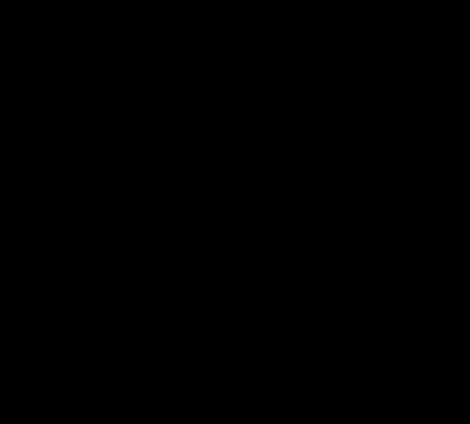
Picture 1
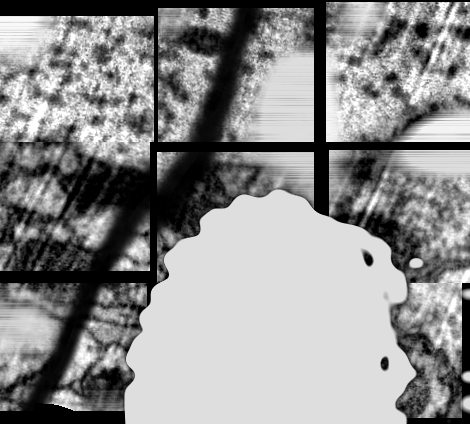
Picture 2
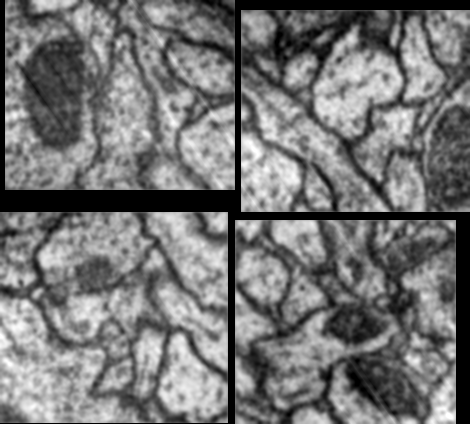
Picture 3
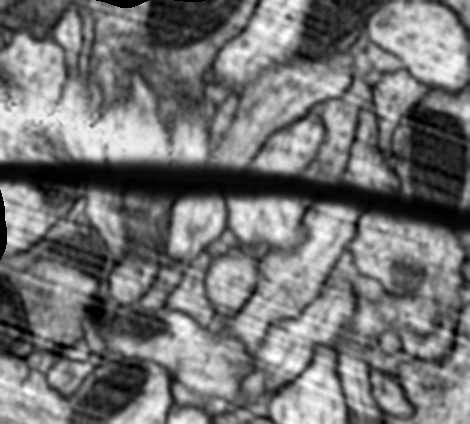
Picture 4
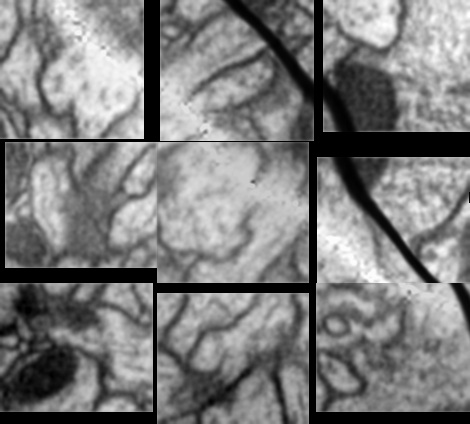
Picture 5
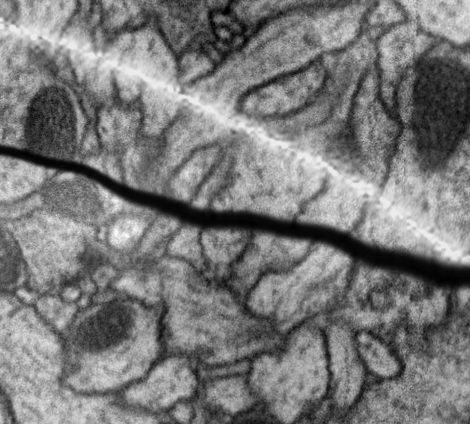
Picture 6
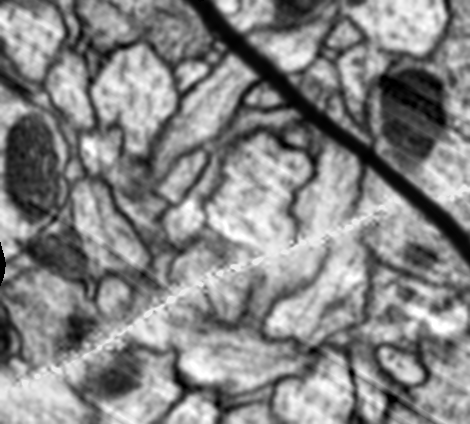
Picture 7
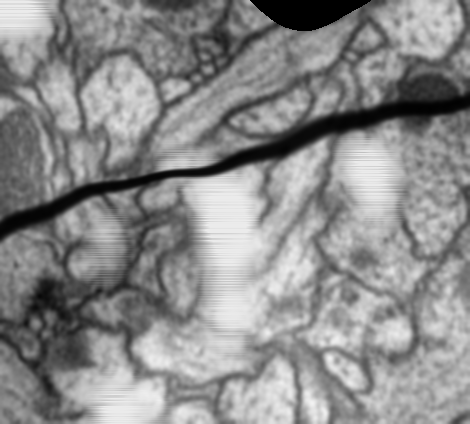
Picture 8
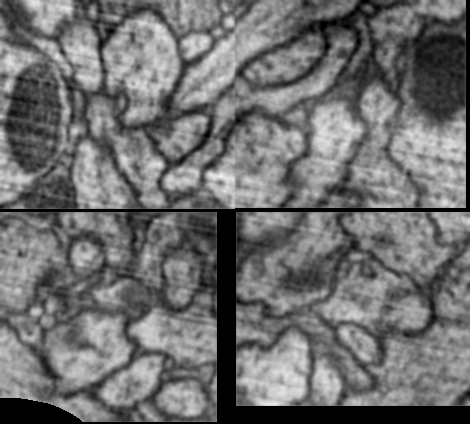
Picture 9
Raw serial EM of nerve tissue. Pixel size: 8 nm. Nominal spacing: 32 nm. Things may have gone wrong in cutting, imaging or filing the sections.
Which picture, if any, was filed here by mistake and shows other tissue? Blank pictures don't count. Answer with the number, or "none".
2

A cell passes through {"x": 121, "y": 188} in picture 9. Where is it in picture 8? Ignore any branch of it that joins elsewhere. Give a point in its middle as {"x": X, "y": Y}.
{"x": 83, "y": 217}

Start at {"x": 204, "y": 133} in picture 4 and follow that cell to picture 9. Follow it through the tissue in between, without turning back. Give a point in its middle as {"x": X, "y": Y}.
{"x": 193, "y": 48}

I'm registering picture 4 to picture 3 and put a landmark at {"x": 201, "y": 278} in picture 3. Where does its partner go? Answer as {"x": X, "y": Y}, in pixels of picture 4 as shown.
{"x": 299, "y": 289}

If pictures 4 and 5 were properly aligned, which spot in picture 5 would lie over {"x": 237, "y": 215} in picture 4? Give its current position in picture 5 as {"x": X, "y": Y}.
{"x": 168, "y": 231}

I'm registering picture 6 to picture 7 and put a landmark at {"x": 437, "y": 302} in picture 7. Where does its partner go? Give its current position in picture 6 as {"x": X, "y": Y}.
{"x": 418, "y": 289}

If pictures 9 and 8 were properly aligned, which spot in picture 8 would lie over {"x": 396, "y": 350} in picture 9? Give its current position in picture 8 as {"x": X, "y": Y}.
{"x": 383, "y": 377}

